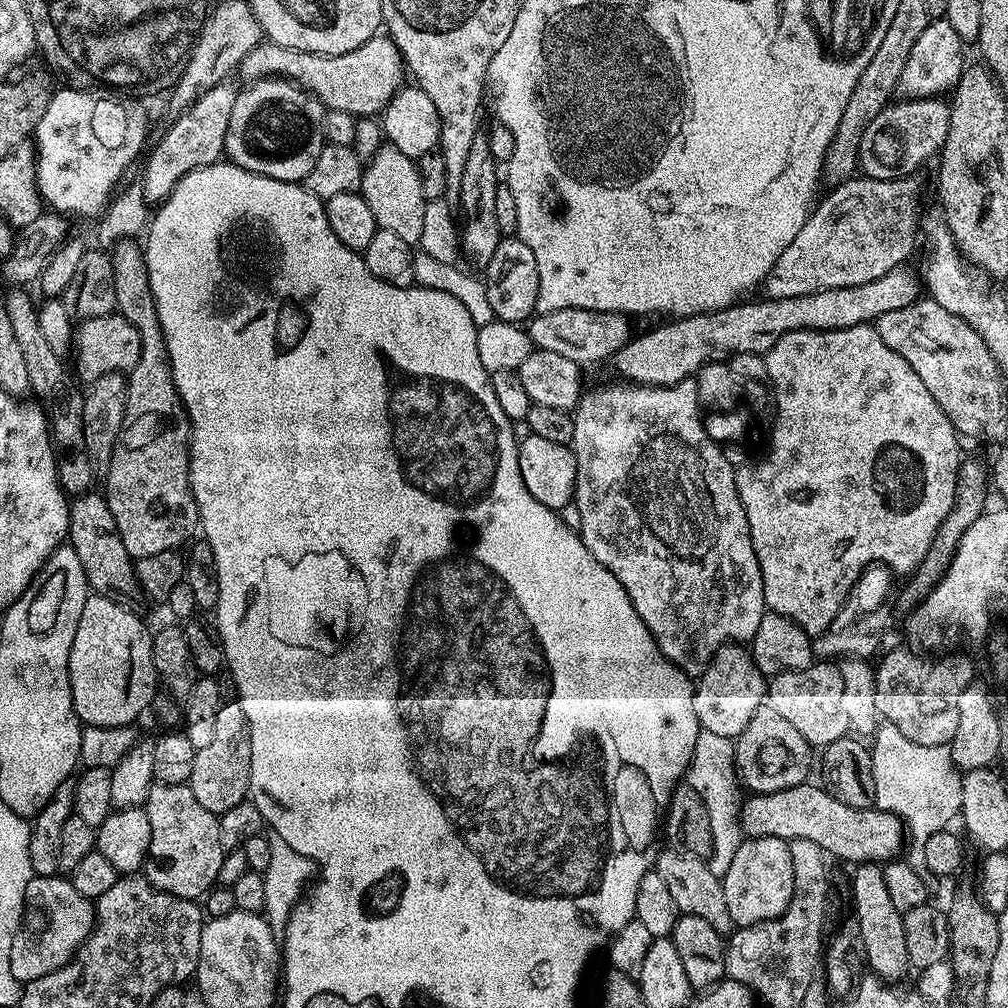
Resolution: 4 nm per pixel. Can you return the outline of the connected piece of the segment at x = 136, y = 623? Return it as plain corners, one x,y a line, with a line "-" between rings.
95,594
89,595
86,606
82,606
68,667
72,705
81,725
90,728
135,725
135,720
149,711
156,697
153,633
132,611
131,607

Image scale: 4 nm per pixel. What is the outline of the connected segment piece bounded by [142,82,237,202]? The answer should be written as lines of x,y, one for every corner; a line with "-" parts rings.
228,82
207,88
198,99
171,121
172,125
164,132
164,137
147,153
148,161
144,164
145,198
148,202
163,202
176,183
188,172
206,164
217,163
224,156
226,126
230,124
230,110
234,110
237,89

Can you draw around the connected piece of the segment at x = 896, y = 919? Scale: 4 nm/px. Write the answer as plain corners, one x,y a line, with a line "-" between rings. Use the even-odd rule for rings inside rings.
879,863
857,864
852,876
852,908
856,911
855,927
862,938
864,958
871,973
889,982
900,982
910,972
906,954
904,913
894,906
886,887
886,874

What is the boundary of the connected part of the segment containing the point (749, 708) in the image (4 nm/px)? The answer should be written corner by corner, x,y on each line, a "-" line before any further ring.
736,642
716,651
694,687
694,714
698,714
701,729
710,734
722,734
722,738
740,736
766,700
766,678
752,661
751,651

